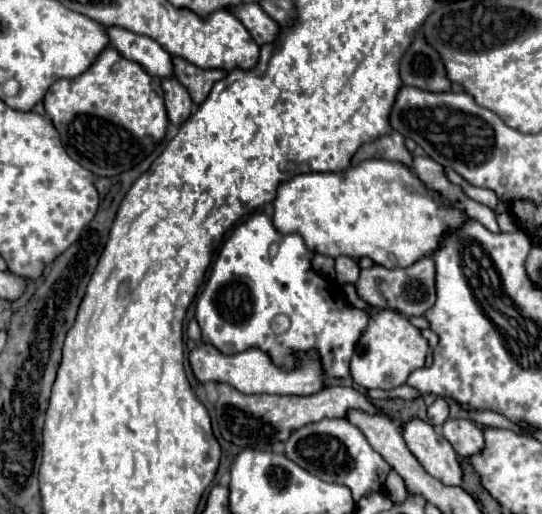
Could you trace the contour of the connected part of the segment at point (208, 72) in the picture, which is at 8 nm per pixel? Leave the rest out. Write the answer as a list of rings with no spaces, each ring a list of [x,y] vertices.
[[[173,57],[173,65],[175,77],[189,89],[195,105],[201,105],[209,95],[211,87],[227,75],[223,69],[201,69],[181,57]]]

